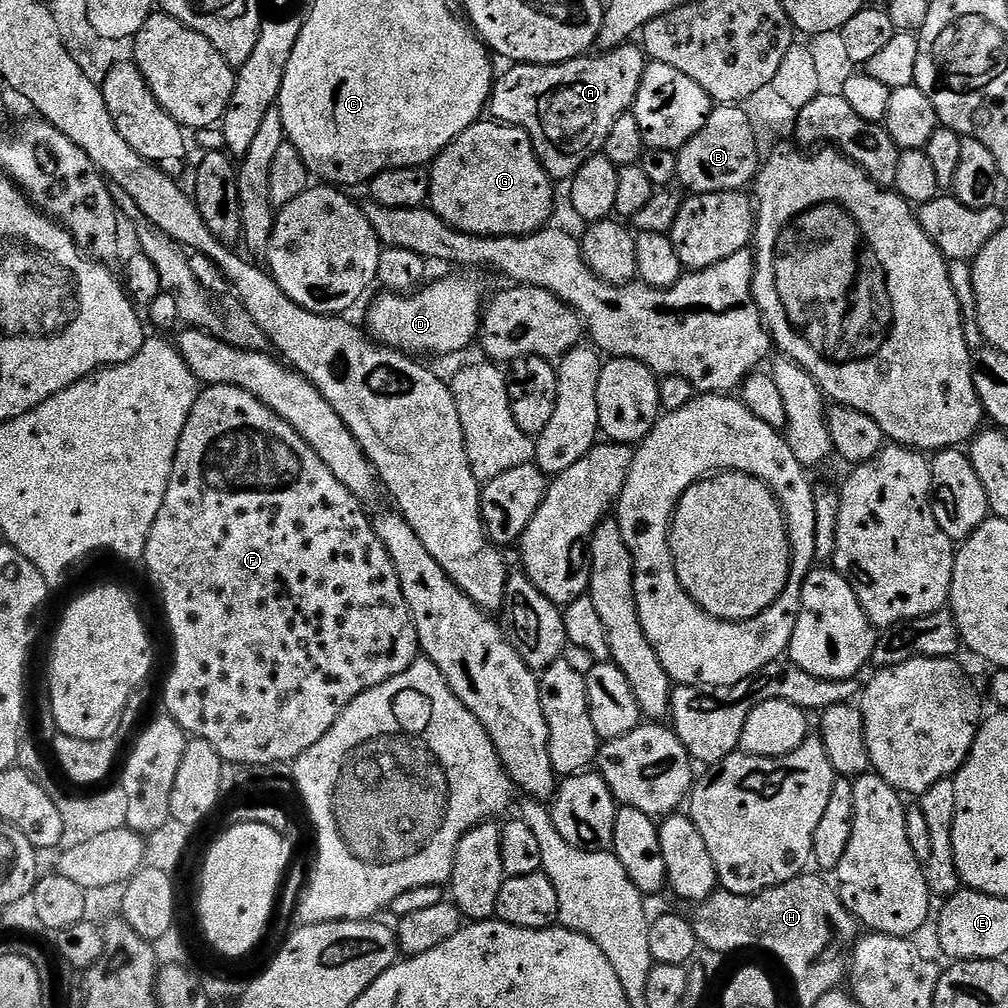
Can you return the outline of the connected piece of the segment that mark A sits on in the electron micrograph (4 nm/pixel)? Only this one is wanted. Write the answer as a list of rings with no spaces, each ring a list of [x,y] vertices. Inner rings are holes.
[[[632,42],[621,44],[600,54],[604,56],[585,54],[561,64],[513,63],[509,67],[512,69],[501,76],[499,73],[493,83],[491,119],[526,130],[536,156],[551,170],[553,181],[571,181],[573,169],[603,153],[614,122],[629,115],[635,105],[646,53],[643,47],[634,45]]]

